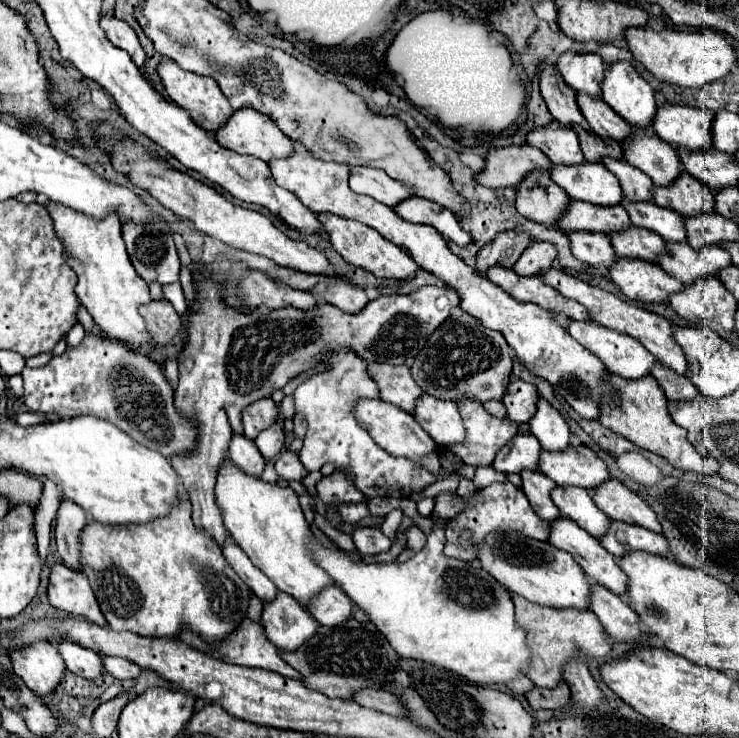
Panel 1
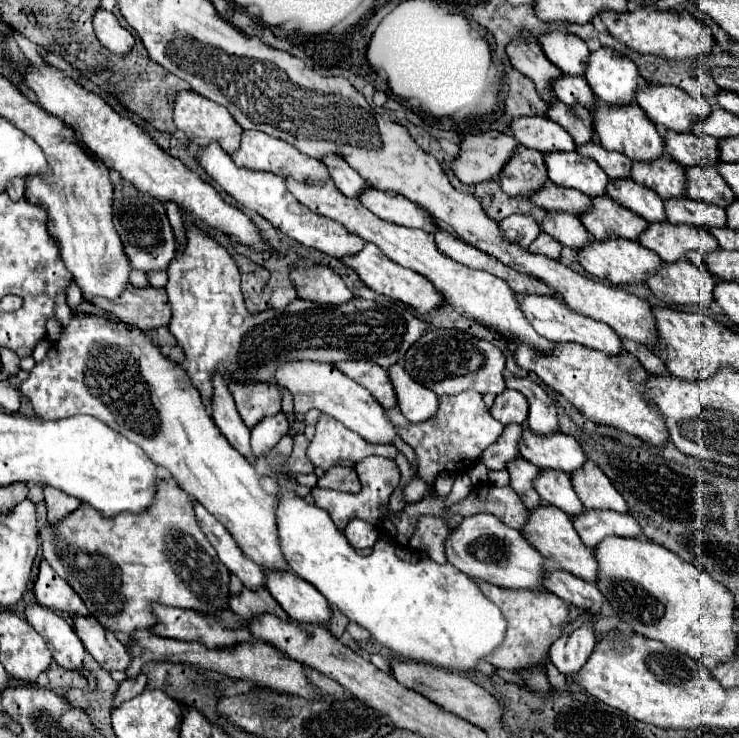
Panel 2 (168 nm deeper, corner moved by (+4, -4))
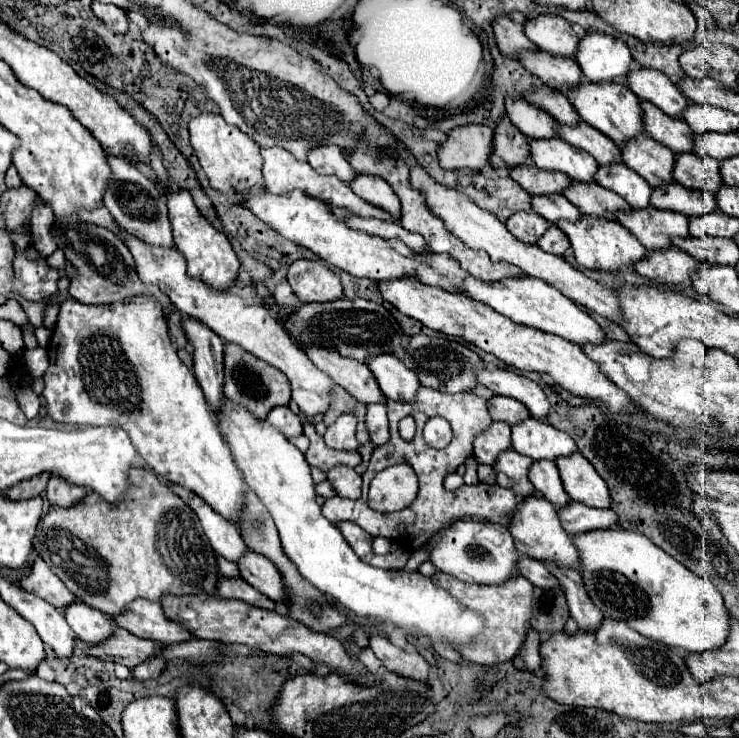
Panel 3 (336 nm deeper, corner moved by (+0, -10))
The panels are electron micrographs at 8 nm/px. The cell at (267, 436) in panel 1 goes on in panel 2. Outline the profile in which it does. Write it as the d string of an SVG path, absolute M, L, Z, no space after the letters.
M277 413L277 417L265 417L261 425L251 429L251 447L253 453L259 457L265 449L271 449L279 443L281 437L289 433L289 419L285 413Z

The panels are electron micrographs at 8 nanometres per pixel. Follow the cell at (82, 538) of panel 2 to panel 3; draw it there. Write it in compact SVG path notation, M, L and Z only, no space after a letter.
M145 469L133 471L133 491L129 491L129 499L125 499L121 507L109 507L109 503L97 499L93 493L87 493L87 497L71 509L51 507L37 525L33 547L79 601L99 609L111 619L121 615L137 597L161 601L163 595L217 595L217 555L209 547L197 515L179 495L175 495L167 485L159 483L155 473Z

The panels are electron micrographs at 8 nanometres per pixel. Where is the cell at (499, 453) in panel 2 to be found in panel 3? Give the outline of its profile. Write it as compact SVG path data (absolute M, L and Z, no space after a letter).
M493 423L489 431L481 433L475 439L475 459L483 465L495 465L497 457L511 449L511 425L509 423Z

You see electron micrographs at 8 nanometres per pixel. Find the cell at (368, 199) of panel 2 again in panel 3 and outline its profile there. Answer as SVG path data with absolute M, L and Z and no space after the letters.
M357 175L357 181L349 183L349 187L351 187L351 191L355 195L359 195L361 199L365 199L373 207L379 207L379 209L387 211L397 221L401 219L399 199L393 193L393 189L389 187L389 183L385 183L385 179L375 177L375 175Z

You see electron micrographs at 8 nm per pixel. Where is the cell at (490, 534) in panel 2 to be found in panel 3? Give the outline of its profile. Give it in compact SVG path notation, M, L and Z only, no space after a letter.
M457 521L451 527L433 535L435 543L429 561L443 573L457 577L465 583L479 585L501 585L517 575L519 551L515 549L509 529L501 523L477 523L477 521Z

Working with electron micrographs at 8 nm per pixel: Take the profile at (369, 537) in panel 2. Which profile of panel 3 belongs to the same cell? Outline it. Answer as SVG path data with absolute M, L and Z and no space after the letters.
M345 521L345 523L339 523L337 527L341 529L343 537L347 539L347 543L351 545L351 549L353 549L359 557L367 557L367 555L371 555L373 537L367 535L357 523L349 523L349 521Z

